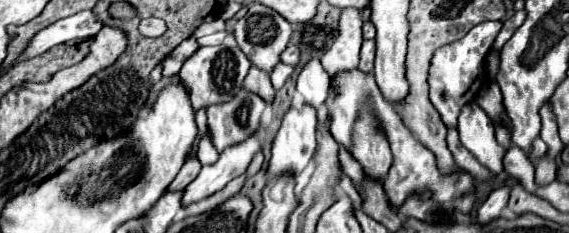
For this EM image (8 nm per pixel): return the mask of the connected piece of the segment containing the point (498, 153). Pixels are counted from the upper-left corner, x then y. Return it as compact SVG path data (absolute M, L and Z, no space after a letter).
M470 103L466 109L462 109L458 119L458 133L462 145L484 167L488 167L494 175L504 171L504 155L508 149L496 141L492 121L476 103Z

